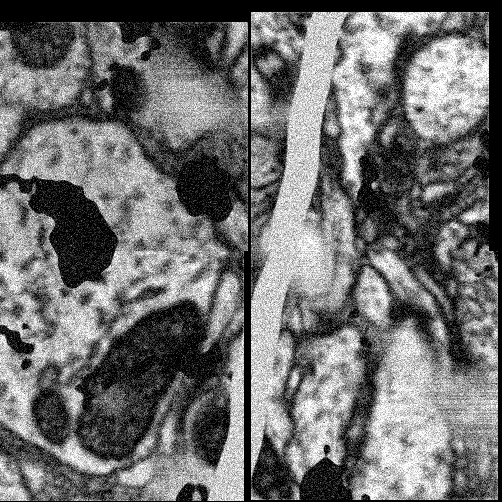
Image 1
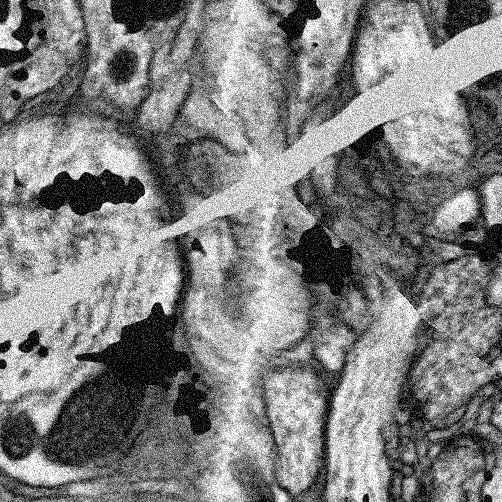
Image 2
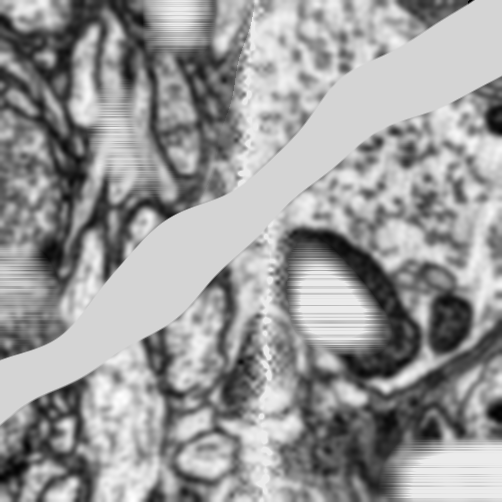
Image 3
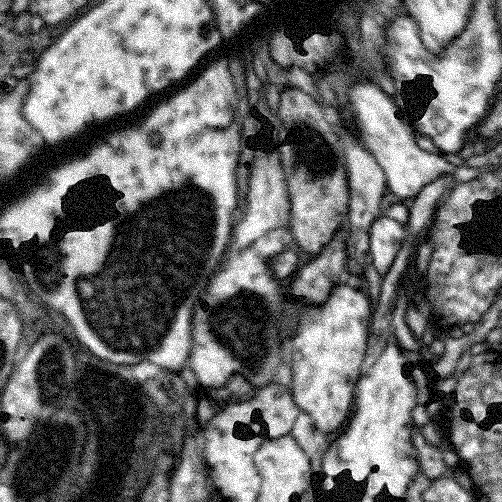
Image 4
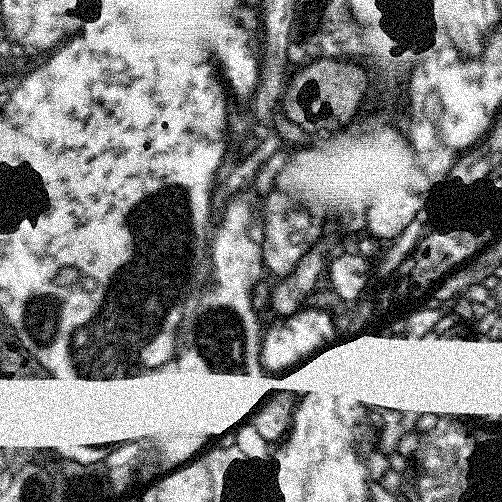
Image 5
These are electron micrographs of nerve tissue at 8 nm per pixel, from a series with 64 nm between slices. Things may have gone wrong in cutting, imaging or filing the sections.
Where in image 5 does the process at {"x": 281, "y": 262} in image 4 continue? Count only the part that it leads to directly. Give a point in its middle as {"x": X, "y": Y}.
{"x": 260, "y": 299}

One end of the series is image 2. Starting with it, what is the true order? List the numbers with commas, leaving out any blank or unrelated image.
2, 1, 3, 5, 4

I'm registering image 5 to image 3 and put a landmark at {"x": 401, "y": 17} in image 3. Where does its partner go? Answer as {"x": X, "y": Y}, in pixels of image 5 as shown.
{"x": 52, "y": 78}

